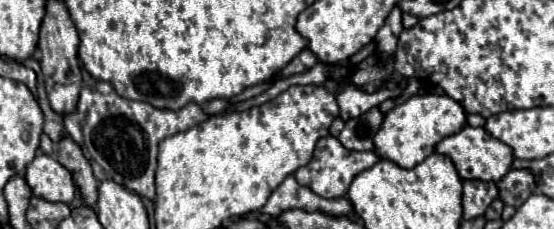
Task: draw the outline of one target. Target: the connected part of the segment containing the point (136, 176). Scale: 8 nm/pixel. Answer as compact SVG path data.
M97 82L81 90L77 110L65 116L65 130L81 146L99 182L113 180L143 198L155 200L159 142L203 120L207 120L207 114L197 104L187 104L181 110L159 110L149 102L121 98L109 82Z

